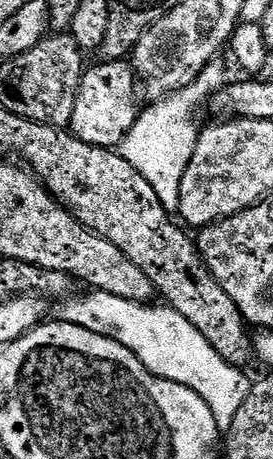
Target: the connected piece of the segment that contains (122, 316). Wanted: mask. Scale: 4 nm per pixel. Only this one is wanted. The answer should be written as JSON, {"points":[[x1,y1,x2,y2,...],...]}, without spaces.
{"points":[[93,291,86,299,70,298,62,302,57,311,56,318,63,323,79,325,83,329,91,329,91,333,99,333,108,339,114,339,119,345,131,349,139,361,152,375,160,379,175,381,179,385,187,385,211,409,211,413,217,422,218,432,227,433,235,421,235,413,247,401,251,390,251,379,245,376,246,372,239,367,232,367,183,317,168,305,153,307,144,303,132,303,123,297,115,297,111,293]]}

